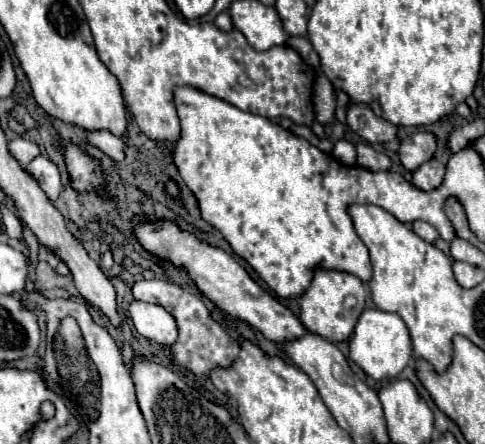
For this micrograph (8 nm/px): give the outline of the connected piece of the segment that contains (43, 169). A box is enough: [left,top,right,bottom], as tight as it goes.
[26,155,62,201]

